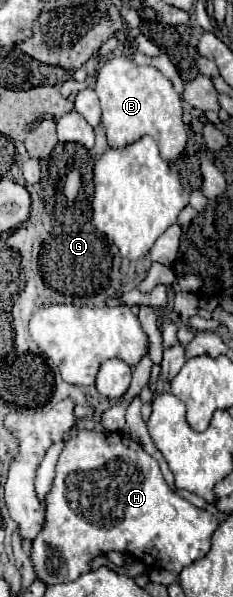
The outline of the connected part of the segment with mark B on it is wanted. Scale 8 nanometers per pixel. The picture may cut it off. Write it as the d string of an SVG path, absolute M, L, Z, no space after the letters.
M113 55L97 69L95 91L101 99L101 123L105 127L109 147L125 147L143 135L149 135L157 141L165 161L173 161L183 153L187 133L181 119L181 97L159 69L141 67L129 57Z

